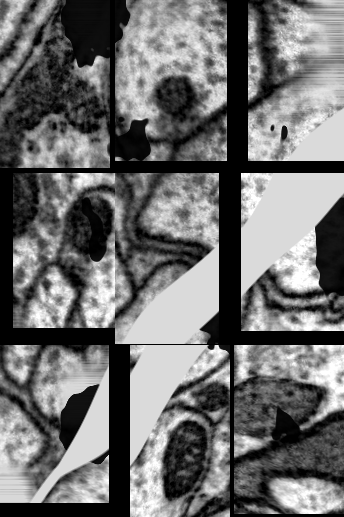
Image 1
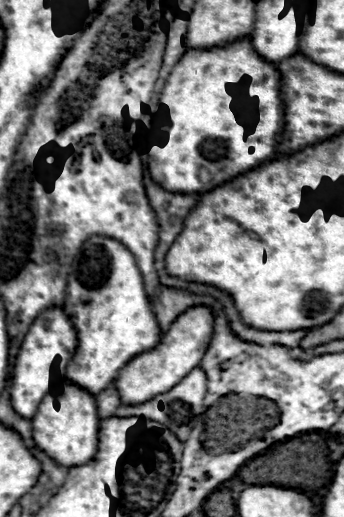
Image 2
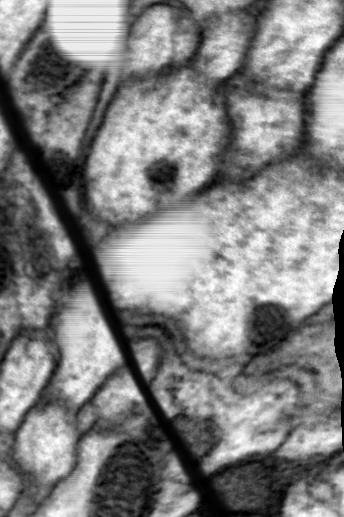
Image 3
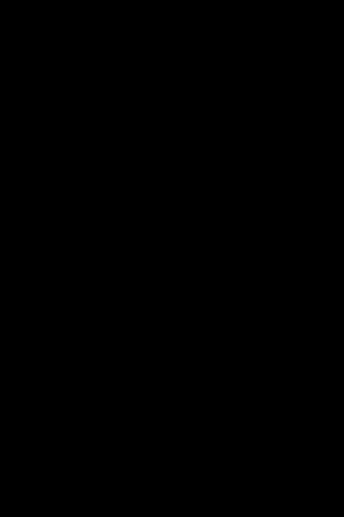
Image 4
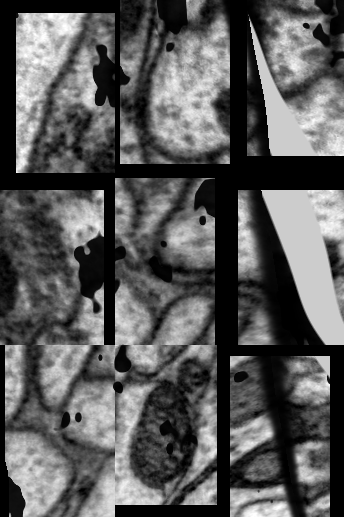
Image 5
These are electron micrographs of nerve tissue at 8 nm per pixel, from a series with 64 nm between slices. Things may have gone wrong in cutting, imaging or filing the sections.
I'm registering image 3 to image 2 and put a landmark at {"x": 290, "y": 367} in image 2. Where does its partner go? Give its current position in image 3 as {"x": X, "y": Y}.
{"x": 241, "y": 386}

